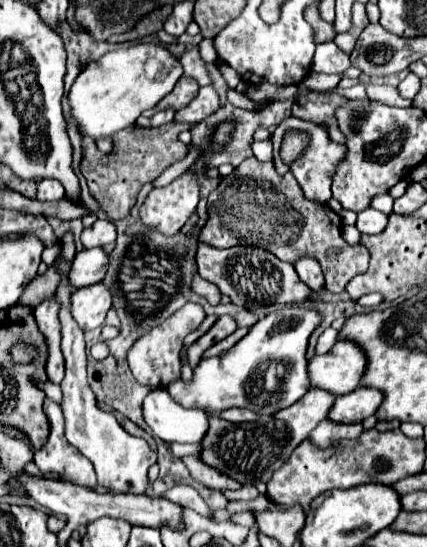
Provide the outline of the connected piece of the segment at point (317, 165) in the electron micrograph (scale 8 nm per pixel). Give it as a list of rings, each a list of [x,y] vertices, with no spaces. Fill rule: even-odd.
[[[289,116],[285,118],[273,132],[271,136],[271,142],[273,142],[273,164],[275,164],[275,170],[279,174],[285,174],[287,172],[287,164],[283,164],[281,156],[279,156],[279,148],[281,148],[281,140],[283,140],[283,134],[289,130],[289,128],[295,128],[295,130],[303,130],[303,132],[309,132],[311,134],[311,144],[307,148],[307,152],[293,164],[293,174],[295,178],[299,180],[299,184],[303,186],[303,192],[309,200],[315,200],[315,202],[329,202],[329,198],[333,196],[331,194],[331,182],[333,182],[333,176],[335,176],[335,166],[339,166],[339,162],[343,162],[343,154],[347,154],[347,148],[343,144],[337,144],[331,140],[329,136],[329,128],[325,124],[315,124],[315,122],[305,122],[301,118],[295,118],[295,116]]]

